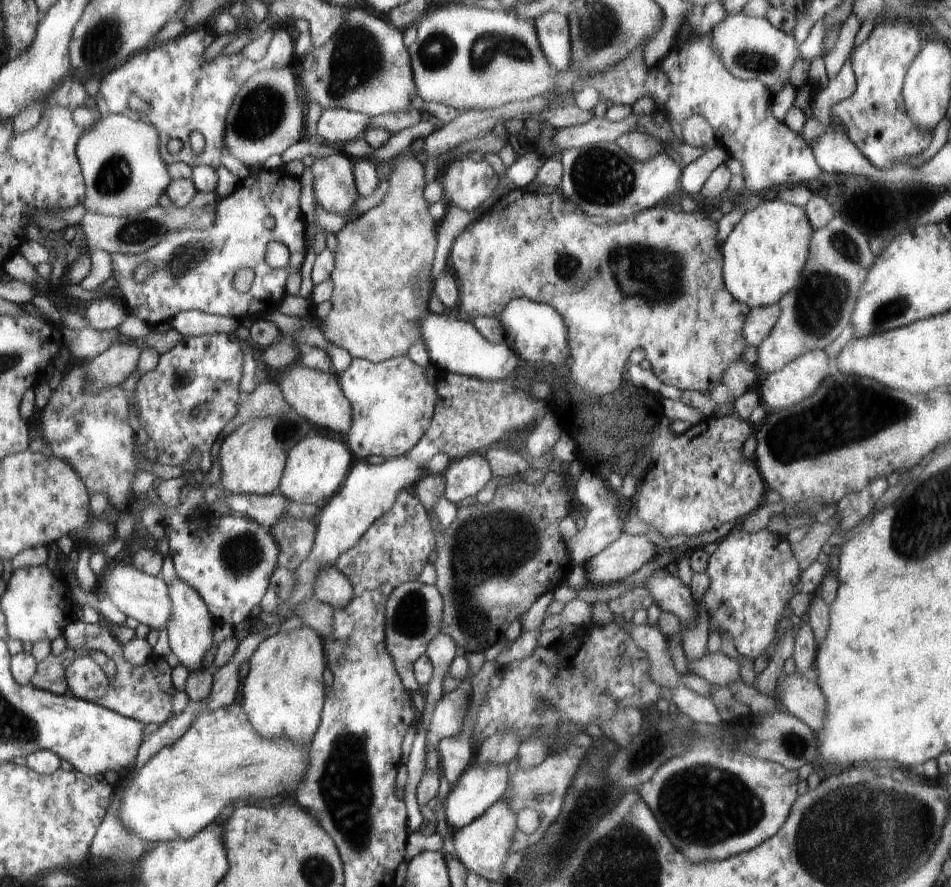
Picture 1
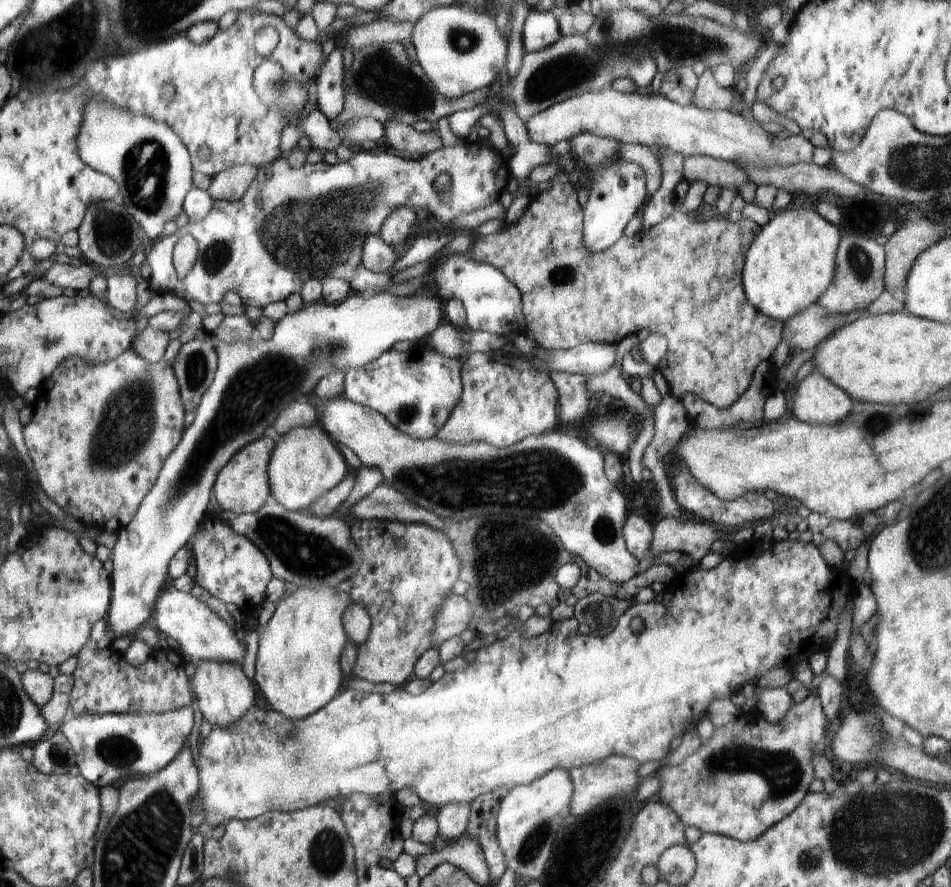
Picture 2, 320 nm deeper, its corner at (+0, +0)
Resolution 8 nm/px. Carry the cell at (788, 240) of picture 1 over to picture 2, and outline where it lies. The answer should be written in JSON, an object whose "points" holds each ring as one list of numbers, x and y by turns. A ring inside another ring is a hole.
{"points":[[792,207,772,211,770,220,760,230,760,235,752,242,747,253,746,265,743,267,743,290,752,306,768,317,779,319,782,323,795,317,800,310,816,303,834,278,836,250,838,250,840,234,836,227,812,208]]}

